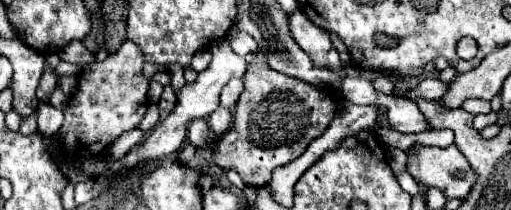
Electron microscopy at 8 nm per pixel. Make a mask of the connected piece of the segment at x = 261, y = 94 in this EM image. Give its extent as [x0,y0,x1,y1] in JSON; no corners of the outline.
[214,52,340,186]

